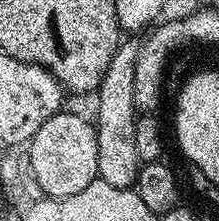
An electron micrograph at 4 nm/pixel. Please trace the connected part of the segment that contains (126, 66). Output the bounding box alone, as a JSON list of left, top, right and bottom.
[95,38,142,188]

